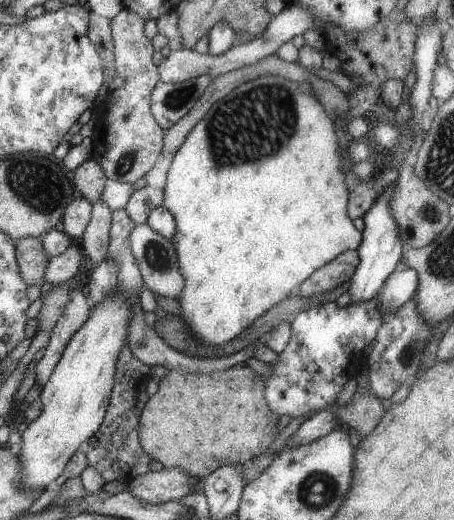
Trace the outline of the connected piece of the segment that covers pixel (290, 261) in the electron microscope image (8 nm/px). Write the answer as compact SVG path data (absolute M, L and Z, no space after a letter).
M263 75L237 85L233 91L227 93L211 104L205 115L201 117L187 133L187 137L173 154L166 173L166 181L163 186L163 203L161 205L171 213L175 219L175 233L171 243L177 257L177 265L183 277L183 289L177 295L180 303L180 317L187 329L191 331L198 343L207 345L224 344L226 341L237 337L243 329L249 327L259 315L269 311L273 305L277 305L287 296L295 292L297 286L307 279L318 267L324 266L337 255L347 251L356 250L363 238L363 232L358 231L347 213L347 191L343 187L343 171L339 173L339 161L337 161L337 141L333 133L333 125L329 116L325 115L323 107L314 95L302 92L298 87L300 83L293 83L277 77L277 75Z

